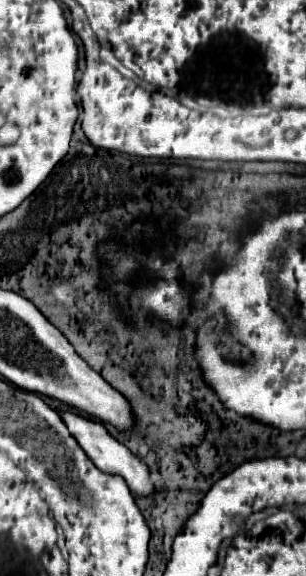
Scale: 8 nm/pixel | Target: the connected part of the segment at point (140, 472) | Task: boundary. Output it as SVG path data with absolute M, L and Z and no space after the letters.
M63 411L61 413L61 419L63 423L67 425L69 433L77 439L77 443L83 447L83 451L89 455L89 459L105 473L115 473L115 475L121 475L127 485L131 487L131 493L133 495L151 495L153 493L153 483L149 481L149 469L143 461L139 461L125 445L121 445L117 439L113 439L105 425L101 421L95 421L91 417L83 417L79 413L73 413L73 411Z

